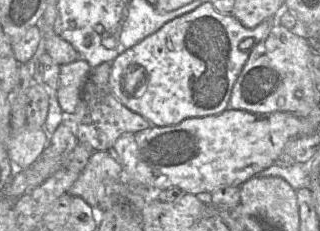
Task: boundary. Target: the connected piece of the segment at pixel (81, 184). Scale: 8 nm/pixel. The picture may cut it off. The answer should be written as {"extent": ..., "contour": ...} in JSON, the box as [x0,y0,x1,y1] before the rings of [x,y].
{"extent":[68,151,124,207],"contour":[[[93,151],[86,166],[68,193],[83,198],[91,207],[99,207],[105,186],[124,177],[122,165],[108,151]]]}

